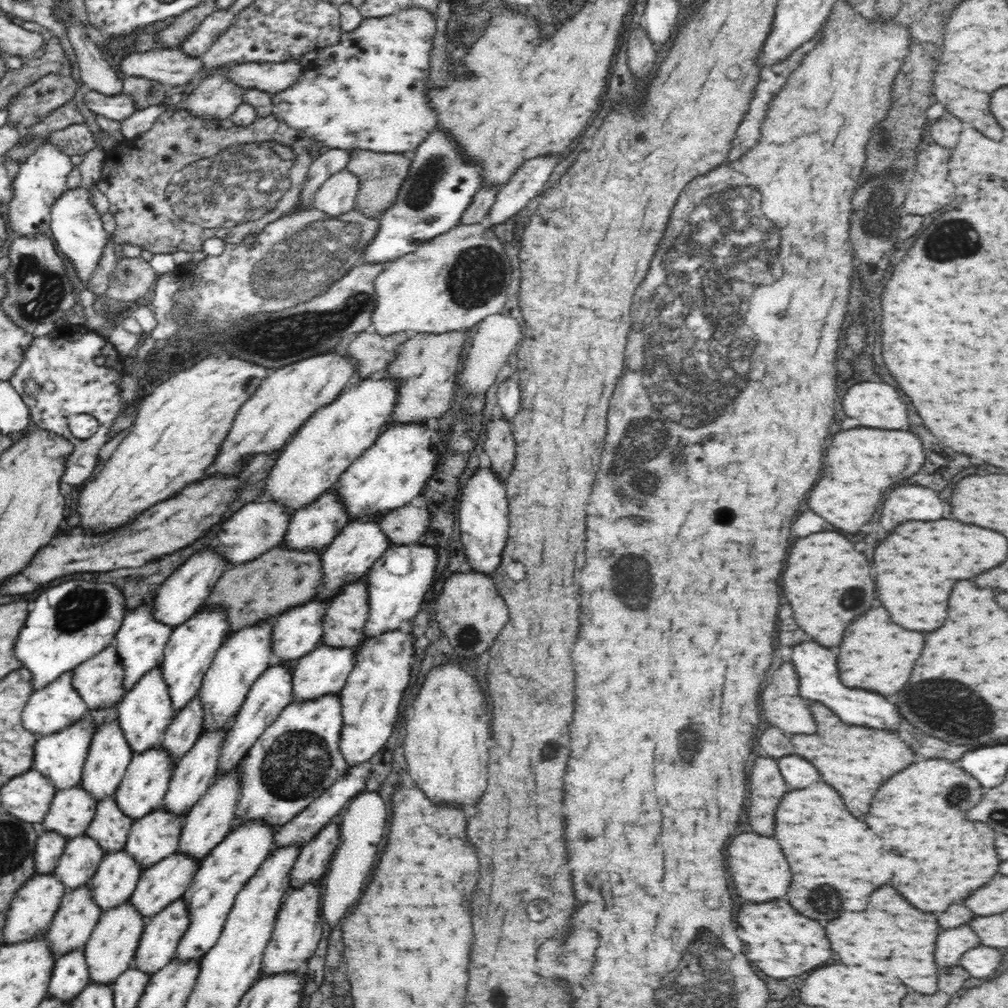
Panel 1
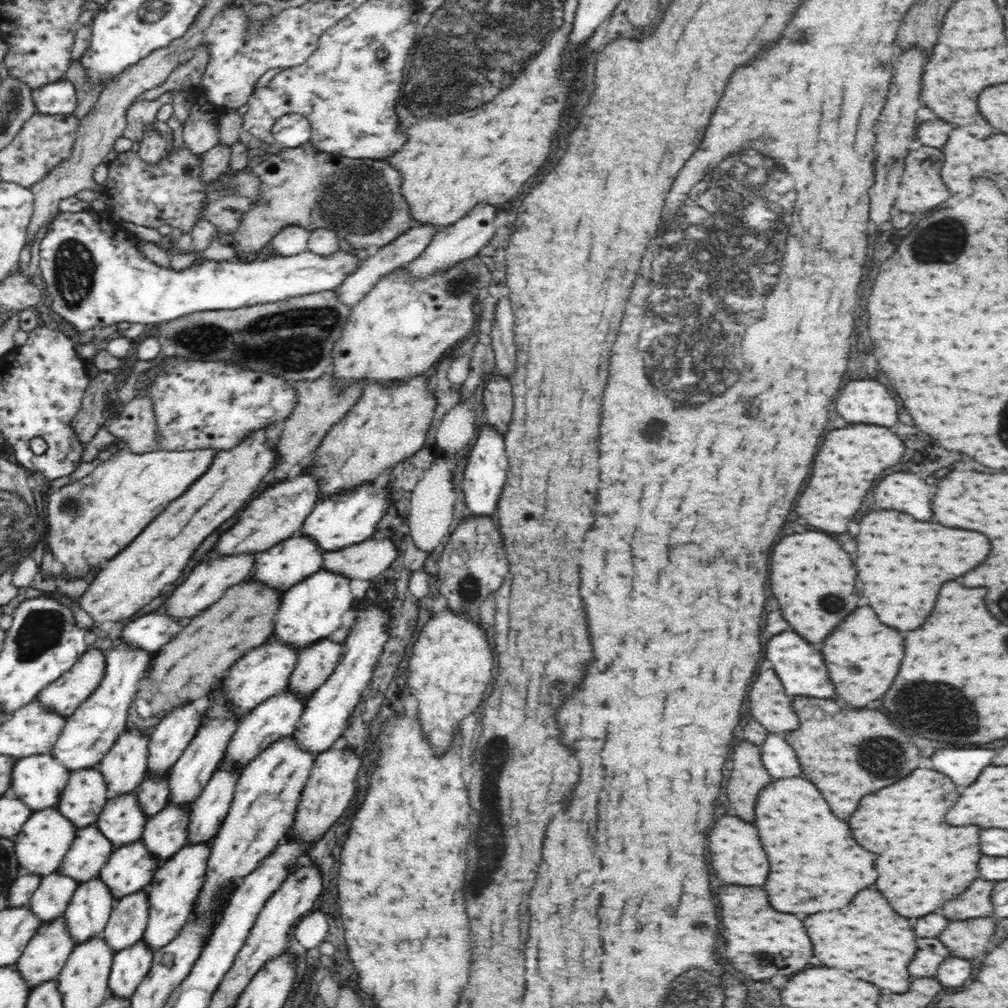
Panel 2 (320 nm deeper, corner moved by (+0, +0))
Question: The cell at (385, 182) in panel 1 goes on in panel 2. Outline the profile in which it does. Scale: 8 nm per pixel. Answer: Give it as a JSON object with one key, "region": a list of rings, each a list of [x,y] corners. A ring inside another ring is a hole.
{"region":[[[308,141],[294,148],[283,148],[278,154],[257,155],[248,161],[247,169],[258,177],[262,200],[256,205],[252,204],[250,210],[242,216],[240,226],[229,232],[234,238],[234,248],[242,256],[256,254],[268,248],[278,232],[293,225],[310,232],[328,229],[358,251],[374,251],[386,247],[413,225],[408,202],[400,194],[400,184],[402,184],[400,172],[396,172],[386,162],[330,154],[319,151]]]}

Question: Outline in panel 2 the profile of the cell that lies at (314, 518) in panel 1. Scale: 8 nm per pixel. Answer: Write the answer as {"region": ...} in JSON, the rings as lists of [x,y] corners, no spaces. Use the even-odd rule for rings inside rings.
{"region":[[[297,533],[272,546],[269,550],[258,553],[255,556],[253,570],[247,579],[261,582],[282,592],[288,591],[294,584],[302,582],[304,578],[322,569],[323,554],[323,550],[309,536]]]}

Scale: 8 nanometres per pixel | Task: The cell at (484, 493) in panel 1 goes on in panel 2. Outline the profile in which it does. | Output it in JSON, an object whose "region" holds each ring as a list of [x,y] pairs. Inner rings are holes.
{"region":[[[486,425],[480,428],[471,444],[472,450],[468,452],[464,474],[460,481],[459,490],[464,492],[465,504],[470,514],[476,516],[493,516],[498,504],[498,496],[504,488],[504,480],[508,474],[508,456],[504,452],[504,438],[496,431],[496,427]]]}

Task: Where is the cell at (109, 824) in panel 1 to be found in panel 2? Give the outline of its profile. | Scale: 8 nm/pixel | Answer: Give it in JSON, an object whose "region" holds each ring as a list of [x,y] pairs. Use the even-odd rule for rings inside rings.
{"region":[[[96,824],[77,830],[76,838],[59,866],[59,872],[78,883],[99,876],[100,869],[114,852],[111,842]]]}

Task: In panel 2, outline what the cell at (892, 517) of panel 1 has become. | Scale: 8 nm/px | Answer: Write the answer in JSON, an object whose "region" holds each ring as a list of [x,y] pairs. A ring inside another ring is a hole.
{"region":[[[892,474],[880,482],[874,498],[878,508],[902,510],[916,520],[928,522],[932,518],[932,510],[924,504],[930,502],[932,494],[934,490],[924,490],[924,480],[918,476]]]}

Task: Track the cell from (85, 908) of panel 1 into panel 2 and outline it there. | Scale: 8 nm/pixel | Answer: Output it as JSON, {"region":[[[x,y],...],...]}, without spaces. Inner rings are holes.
{"region":[[[65,916],[42,923],[15,966],[29,988],[57,980],[76,943],[67,931]]]}

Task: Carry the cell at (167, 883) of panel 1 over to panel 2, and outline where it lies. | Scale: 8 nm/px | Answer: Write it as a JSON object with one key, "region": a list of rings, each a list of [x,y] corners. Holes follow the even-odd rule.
{"region":[[[140,890],[117,899],[102,932],[106,945],[120,952],[137,944],[146,930],[149,915],[148,893]]]}

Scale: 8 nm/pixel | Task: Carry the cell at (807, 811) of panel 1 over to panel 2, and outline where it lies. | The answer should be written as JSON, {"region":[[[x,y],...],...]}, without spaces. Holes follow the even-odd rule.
{"region":[[[800,778],[776,780],[762,788],[756,802],[756,828],[770,862],[770,872],[762,888],[768,892],[772,908],[778,912],[814,914],[842,908],[860,890],[876,885],[882,872],[892,872],[884,856],[868,852],[868,848],[862,846],[860,853],[853,854],[852,862],[854,838],[846,832],[846,822],[842,820],[840,826],[840,820],[832,816],[818,788]]]}

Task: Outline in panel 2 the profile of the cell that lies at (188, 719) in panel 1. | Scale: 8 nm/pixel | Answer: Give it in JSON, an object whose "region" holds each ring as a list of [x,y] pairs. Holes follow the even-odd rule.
{"region":[[[147,772],[146,777],[139,784],[134,793],[142,813],[149,819],[150,817],[158,814],[168,806],[169,800],[169,784],[168,775],[164,776],[151,776]]]}

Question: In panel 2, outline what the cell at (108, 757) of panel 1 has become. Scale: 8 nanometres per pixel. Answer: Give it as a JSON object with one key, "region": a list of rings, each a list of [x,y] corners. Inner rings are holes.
{"region":[[[84,768],[70,773],[56,808],[78,829],[96,824],[109,800],[104,777],[97,768]]]}

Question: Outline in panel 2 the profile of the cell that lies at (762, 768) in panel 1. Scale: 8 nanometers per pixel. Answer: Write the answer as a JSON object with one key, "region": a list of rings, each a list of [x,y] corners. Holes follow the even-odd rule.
{"region":[[[740,742],[732,746],[732,750],[732,772],[726,782],[728,800],[738,818],[752,822],[758,792],[770,782],[770,776],[760,760],[758,746]]]}

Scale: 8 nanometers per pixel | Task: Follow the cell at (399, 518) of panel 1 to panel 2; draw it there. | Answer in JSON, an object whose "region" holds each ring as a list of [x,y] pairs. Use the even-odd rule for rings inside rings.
{"region":[[[375,535],[342,550],[325,552],[322,568],[343,574],[351,580],[372,581],[386,568],[390,568],[397,556],[398,551],[390,539]]]}

